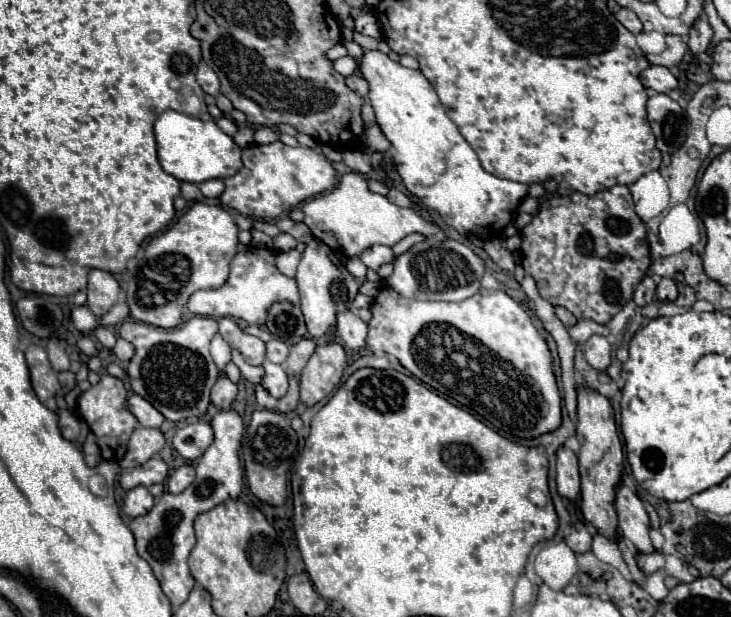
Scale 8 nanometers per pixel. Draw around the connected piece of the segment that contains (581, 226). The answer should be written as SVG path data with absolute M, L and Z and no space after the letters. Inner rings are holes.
M616 185L596 195L572 193L566 197L550 195L542 201L532 223L522 231L522 267L536 279L540 295L552 305L566 307L576 319L608 323L630 299L652 263L646 239L646 225L634 211L630 189Z

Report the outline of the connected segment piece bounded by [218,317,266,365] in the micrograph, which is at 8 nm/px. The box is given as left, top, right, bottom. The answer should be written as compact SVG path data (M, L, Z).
M222 317L218 321L218 329L220 329L220 335L230 343L230 347L234 347L242 353L242 357L246 359L248 365L262 365L264 363L266 347L258 337L252 337L252 335L244 333L238 327L238 323L234 323L228 317Z

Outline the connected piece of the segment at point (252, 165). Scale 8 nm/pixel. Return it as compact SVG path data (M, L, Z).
M280 141L270 145L252 145L242 151L242 171L226 177L226 191L220 201L226 207L240 211L242 215L256 219L276 219L280 213L294 209L308 197L334 189L338 175L332 163L320 149L310 147L288 147Z

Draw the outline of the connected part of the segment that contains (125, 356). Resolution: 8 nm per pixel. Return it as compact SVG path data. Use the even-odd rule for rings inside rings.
M122 337L116 341L116 345L114 345L112 351L114 351L114 355L116 355L120 361L128 361L128 359L134 355L134 347L132 347L126 339L122 339Z

